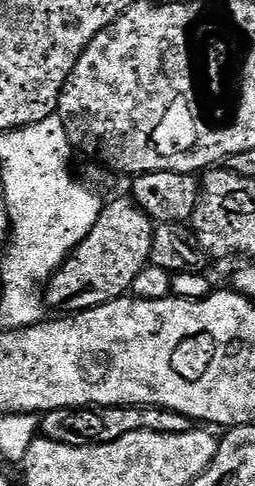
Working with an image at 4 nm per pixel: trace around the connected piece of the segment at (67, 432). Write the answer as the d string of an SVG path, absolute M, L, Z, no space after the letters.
M116 404L92 408L60 408L44 413L39 420L39 432L44 439L67 446L90 448L110 444L127 434L158 432L159 434L183 434L194 431L194 421L170 408L157 408L153 404Z

